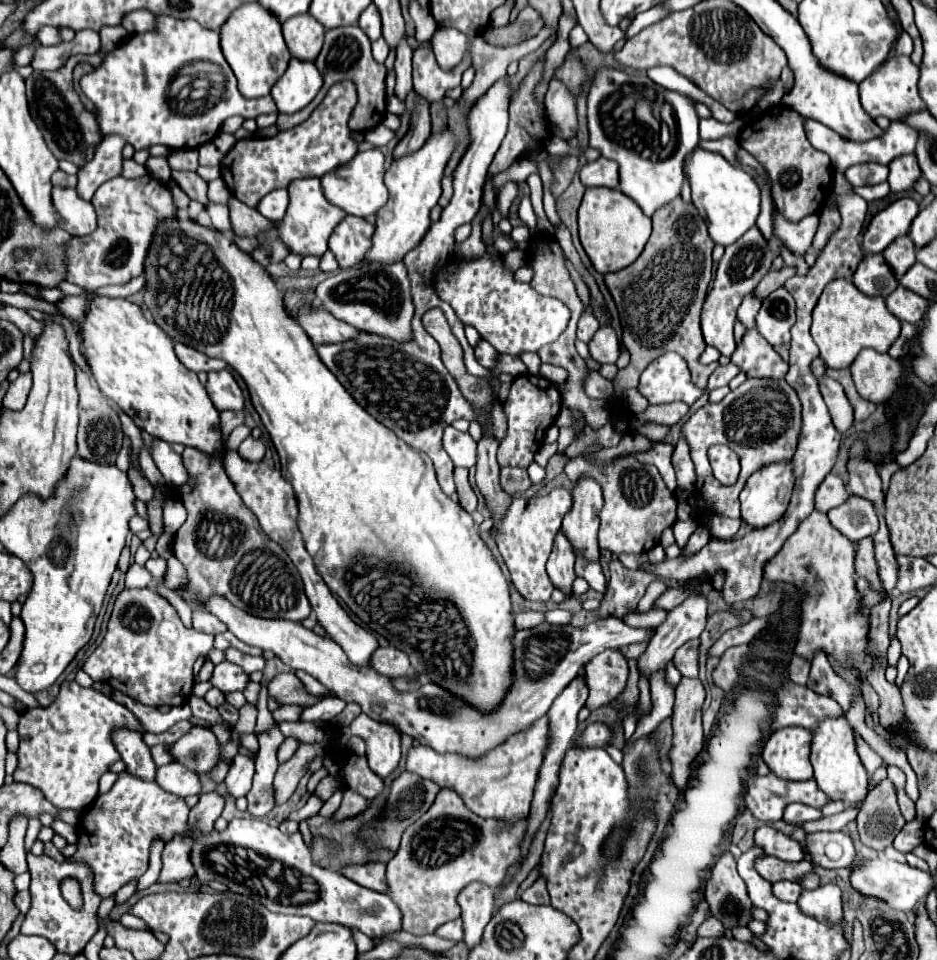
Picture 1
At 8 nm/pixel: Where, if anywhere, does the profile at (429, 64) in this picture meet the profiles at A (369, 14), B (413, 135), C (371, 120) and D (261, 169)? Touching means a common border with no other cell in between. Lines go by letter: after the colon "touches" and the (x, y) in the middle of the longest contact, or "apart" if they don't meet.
A: apart
B: touches (425, 99)
C: apart
D: apart

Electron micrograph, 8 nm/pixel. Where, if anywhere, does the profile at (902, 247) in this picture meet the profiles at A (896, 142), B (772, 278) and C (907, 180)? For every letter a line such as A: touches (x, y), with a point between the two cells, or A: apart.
A: apart
B: apart
C: apart

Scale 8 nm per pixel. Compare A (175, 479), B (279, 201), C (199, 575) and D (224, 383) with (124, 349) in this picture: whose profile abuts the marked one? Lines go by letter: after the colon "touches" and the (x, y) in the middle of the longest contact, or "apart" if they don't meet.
A: touches (165, 440)
B: apart
C: touches (202, 450)
D: touches (211, 399)

